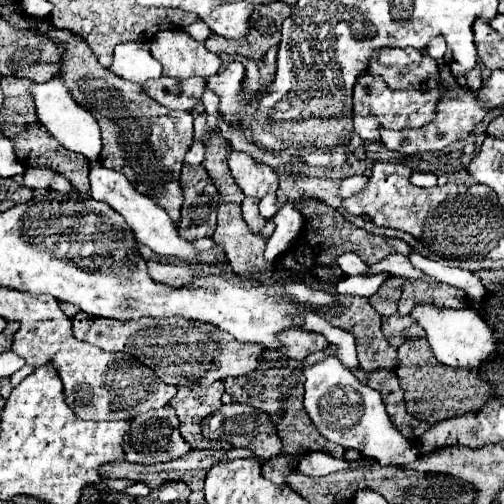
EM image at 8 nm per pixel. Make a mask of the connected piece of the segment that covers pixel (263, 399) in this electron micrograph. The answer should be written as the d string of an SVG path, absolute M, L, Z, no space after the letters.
M296 368L254 370L246 376L224 380L226 392L232 396L232 400L240 402L240 404L250 404L252 408L256 408L260 412L266 412L270 416L274 428L276 428L276 434L282 440L280 454L262 464L262 476L266 480L270 480L272 484L282 484L286 480L286 476L298 466L300 458L304 458L304 454L316 452L320 448L330 448L330 442L314 428L312 420L308 418L308 414L302 406L304 380L306 378L304 378L302 370L296 370Z

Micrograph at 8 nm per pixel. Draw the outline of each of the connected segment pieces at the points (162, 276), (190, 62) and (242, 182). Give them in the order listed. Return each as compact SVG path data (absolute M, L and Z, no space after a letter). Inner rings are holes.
M148 262L148 274L154 282L164 282L174 288L180 288L186 282L192 282L192 270L186 264Z
M184 30L158 32L150 42L150 52L164 66L164 76L210 78L222 68L222 58L208 52L194 38L188 38Z
M230 150L228 166L230 166L230 172L232 172L236 184L240 186L240 190L246 196L264 198L266 194L274 194L278 190L280 180L278 180L278 174L274 172L274 168L270 168L262 162L256 162L246 152Z

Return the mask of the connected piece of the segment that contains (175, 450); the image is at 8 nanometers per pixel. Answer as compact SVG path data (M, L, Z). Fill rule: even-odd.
M164 406L146 414L140 414L130 420L130 430L124 434L124 458L132 462L132 456L148 456L152 452L168 452L172 458L190 452L190 446L184 442L178 430L178 418L172 406Z

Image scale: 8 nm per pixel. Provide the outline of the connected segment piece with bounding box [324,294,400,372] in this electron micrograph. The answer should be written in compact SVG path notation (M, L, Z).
M336 294L338 298L344 298L344 302L348 302L348 306L344 306L344 310L328 310L328 314L324 314L324 318L346 330L346 332L352 332L354 338L356 338L356 350L358 350L358 360L360 360L360 368L364 372L374 372L374 370L390 370L394 372L398 366L400 366L400 360L398 360L398 352L394 346L390 346L388 338L382 334L380 330L380 316L374 312L374 308L368 304L368 298L360 298L360 296L340 296Z

